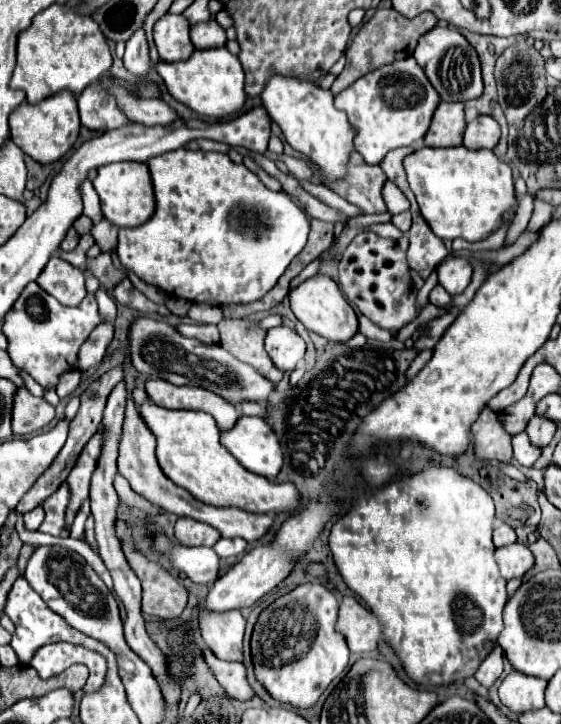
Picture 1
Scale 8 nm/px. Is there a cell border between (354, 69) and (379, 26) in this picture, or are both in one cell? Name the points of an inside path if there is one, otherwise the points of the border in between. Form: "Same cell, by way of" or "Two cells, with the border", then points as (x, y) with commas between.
Same cell, by way of (360, 45)

